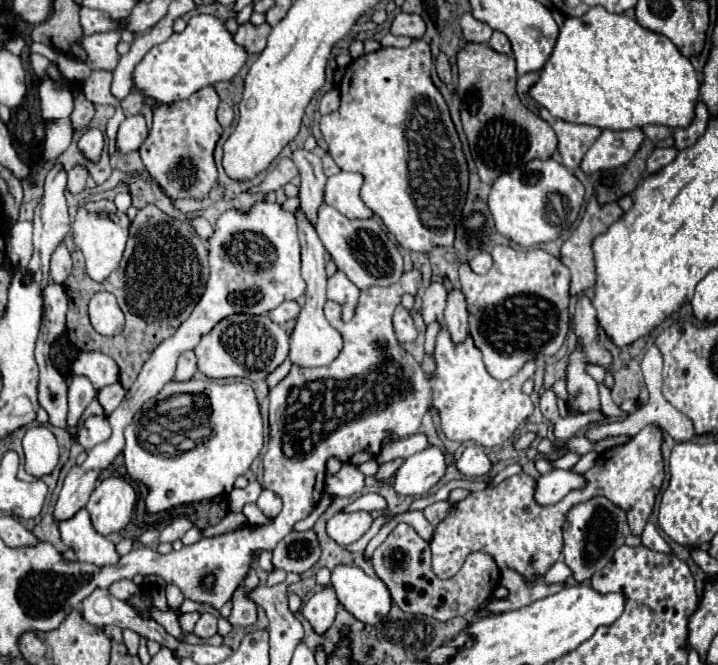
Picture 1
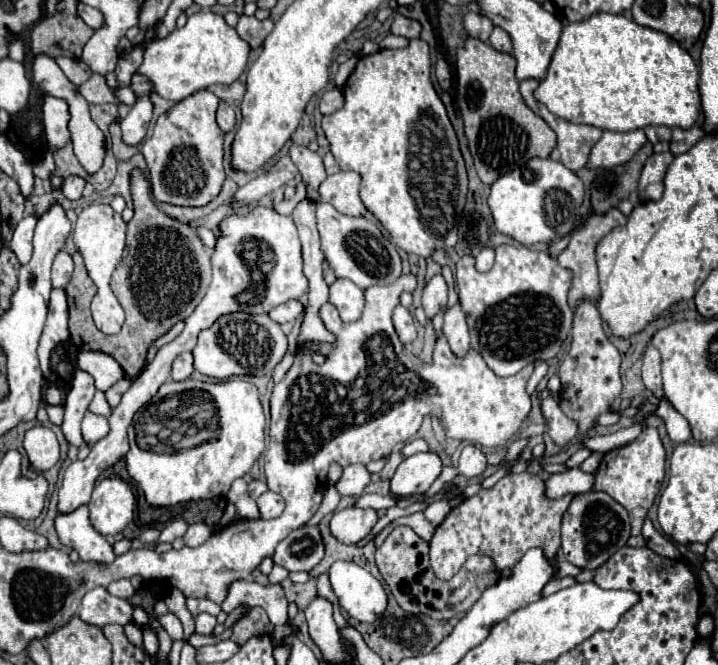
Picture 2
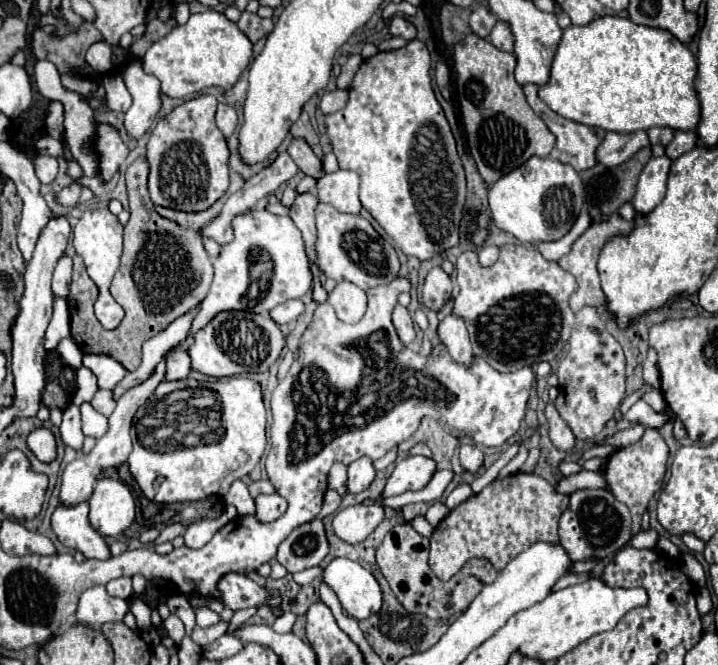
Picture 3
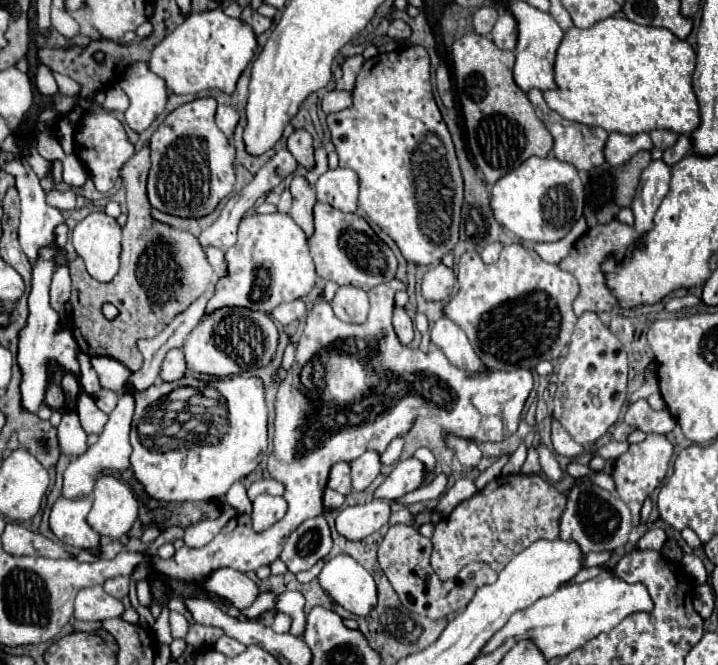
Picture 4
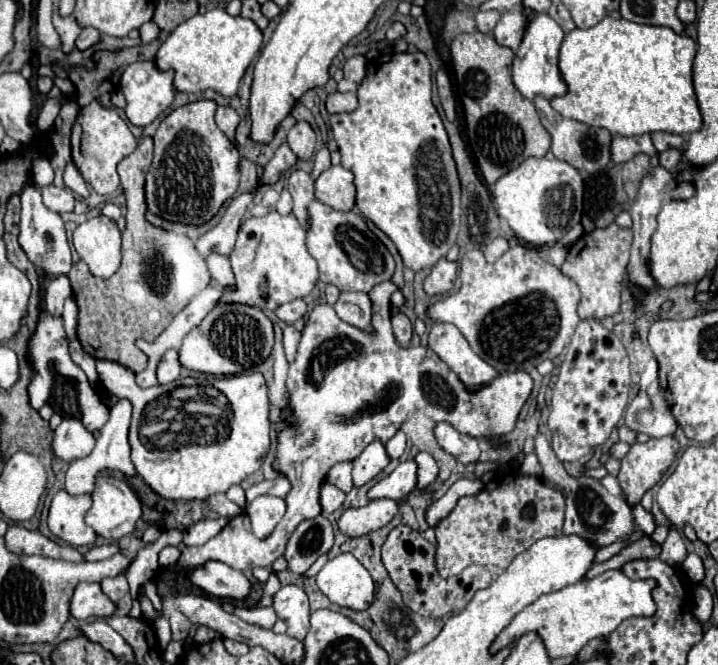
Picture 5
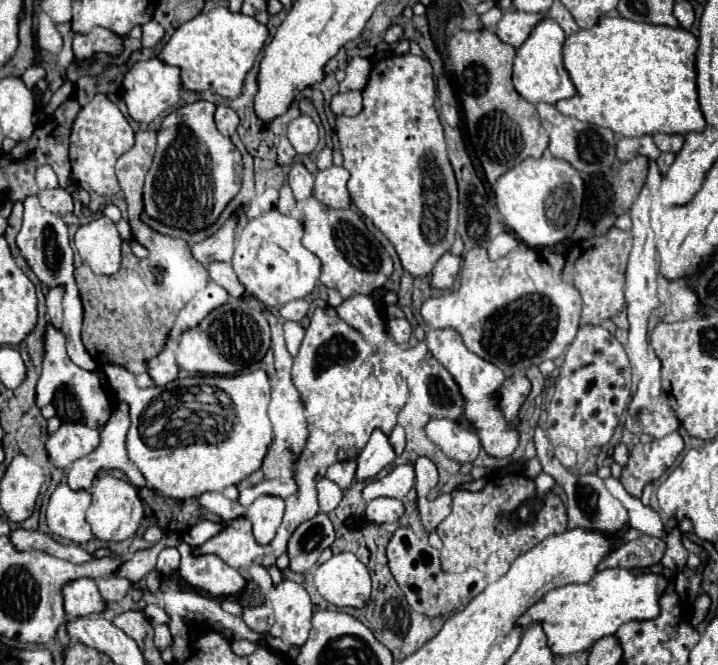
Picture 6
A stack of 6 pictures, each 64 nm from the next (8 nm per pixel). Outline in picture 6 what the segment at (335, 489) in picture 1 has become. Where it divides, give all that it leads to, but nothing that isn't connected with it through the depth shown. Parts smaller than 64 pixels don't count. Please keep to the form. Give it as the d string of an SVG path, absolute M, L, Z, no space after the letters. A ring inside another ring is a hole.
M374 430L368 444L360 452L360 456L356 458L356 464L358 464L356 482L364 482L368 478L374 478L382 468L392 464L394 458L396 458L396 454L394 454L388 438L380 430Z

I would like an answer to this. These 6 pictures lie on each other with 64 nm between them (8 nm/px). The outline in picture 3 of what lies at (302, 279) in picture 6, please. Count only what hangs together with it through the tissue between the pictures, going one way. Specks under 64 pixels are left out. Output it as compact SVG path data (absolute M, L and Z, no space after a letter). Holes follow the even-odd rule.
M252 210L232 220L234 240L222 246L222 252L214 258L214 282L208 296L200 304L200 312L194 316L188 336L172 348L172 352L188 350L194 342L194 334L204 328L218 312L226 310L248 310L248 312L270 312L274 306L302 298L312 288L312 274L308 272L308 258L304 252L302 234L290 216L276 216L268 210ZM268 262L268 282L252 280L252 264Z

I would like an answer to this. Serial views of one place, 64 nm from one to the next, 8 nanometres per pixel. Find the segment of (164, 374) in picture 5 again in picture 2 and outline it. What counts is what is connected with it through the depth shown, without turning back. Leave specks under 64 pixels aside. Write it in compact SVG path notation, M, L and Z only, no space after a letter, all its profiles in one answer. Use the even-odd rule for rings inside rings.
M184 352L180 354L174 364L172 364L172 380L186 380L190 378L194 372L194 366L192 366L192 352Z

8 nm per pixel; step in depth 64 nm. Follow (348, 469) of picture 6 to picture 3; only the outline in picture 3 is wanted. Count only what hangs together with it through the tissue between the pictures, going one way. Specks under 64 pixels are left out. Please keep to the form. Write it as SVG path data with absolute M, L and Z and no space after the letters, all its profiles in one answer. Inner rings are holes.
M336 462L336 464L330 468L330 474L328 474L328 488L334 488L334 490L340 492L342 496L346 496L344 484L346 484L346 466L340 464L340 462Z

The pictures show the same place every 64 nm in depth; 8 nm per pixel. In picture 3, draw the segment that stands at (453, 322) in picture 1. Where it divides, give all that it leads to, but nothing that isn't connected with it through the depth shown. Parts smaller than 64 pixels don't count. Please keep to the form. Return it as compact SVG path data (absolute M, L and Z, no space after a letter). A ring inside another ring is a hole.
M456 314L446 316L438 324L438 338L446 344L452 360L456 360L458 364L464 364L464 366L470 364L472 348L470 348L466 324L464 324L464 320L460 316L456 316Z

